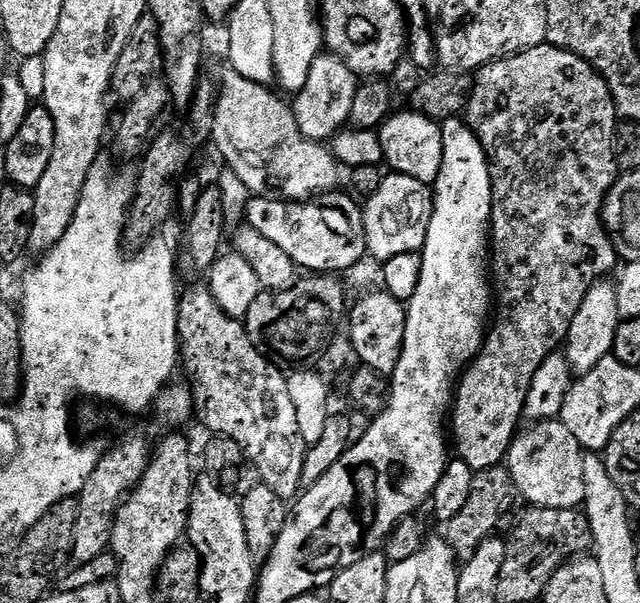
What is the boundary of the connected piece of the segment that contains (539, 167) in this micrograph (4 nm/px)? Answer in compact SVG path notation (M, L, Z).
M545 43L534 47L533 49L527 49L521 53L514 53L510 57L501 57L498 61L492 61L489 65L483 65L480 69L475 70L474 80L470 85L470 92L468 95L468 107L466 110L466 120L469 127L472 128L472 133L482 143L484 148L484 154L488 156L488 163L492 170L492 219L490 222L490 277L494 282L494 320L491 322L490 328L487 330L484 338L484 343L480 347L480 353L467 369L461 372L458 378L458 384L454 389L454 400L452 402L452 408L450 410L450 441L454 446L455 456L462 463L466 463L466 467L470 467L475 474L486 471L487 469L493 469L499 465L504 465L508 460L508 448L512 446L512 440L515 439L518 430L521 428L520 421L524 417L524 408L526 407L526 395L530 391L530 383L534 379L534 371L538 371L538 367L542 367L542 363L546 363L546 359L551 353L557 352L567 342L568 332L570 331L570 325L574 321L574 315L578 314L578 309L582 306L587 292L598 282L605 280L609 276L607 274L612 268L615 270L618 265L618 258L616 255L616 248L612 246L612 239L608 235L607 229L604 227L604 199L607 197L609 191L612 189L612 185L616 182L618 176L618 170L616 168L616 127L618 124L618 114L616 111L616 104L612 101L612 92L608 90L608 84L604 82L604 76L597 71L592 65L592 62L582 59L577 53L571 53L569 49L561 47L559 44L552 45L553 43Z

